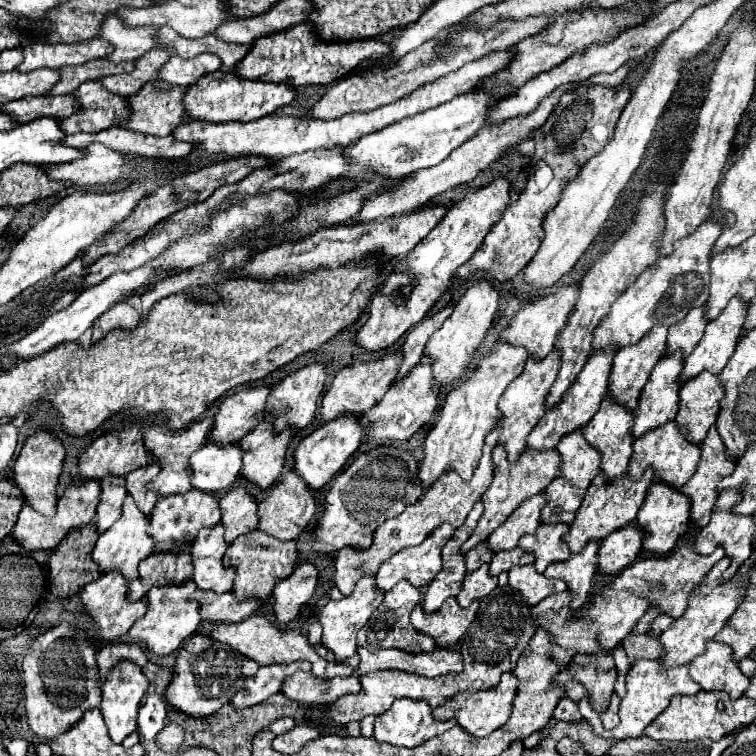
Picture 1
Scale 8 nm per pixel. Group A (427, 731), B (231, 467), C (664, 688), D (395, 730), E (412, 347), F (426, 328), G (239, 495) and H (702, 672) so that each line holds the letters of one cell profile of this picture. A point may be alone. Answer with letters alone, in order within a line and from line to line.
A D
B
C
E F
G
H

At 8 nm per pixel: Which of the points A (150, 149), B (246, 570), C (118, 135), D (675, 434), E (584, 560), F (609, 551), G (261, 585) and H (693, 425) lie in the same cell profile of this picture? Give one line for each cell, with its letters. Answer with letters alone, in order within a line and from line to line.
A C
B G
D
E
F
H

